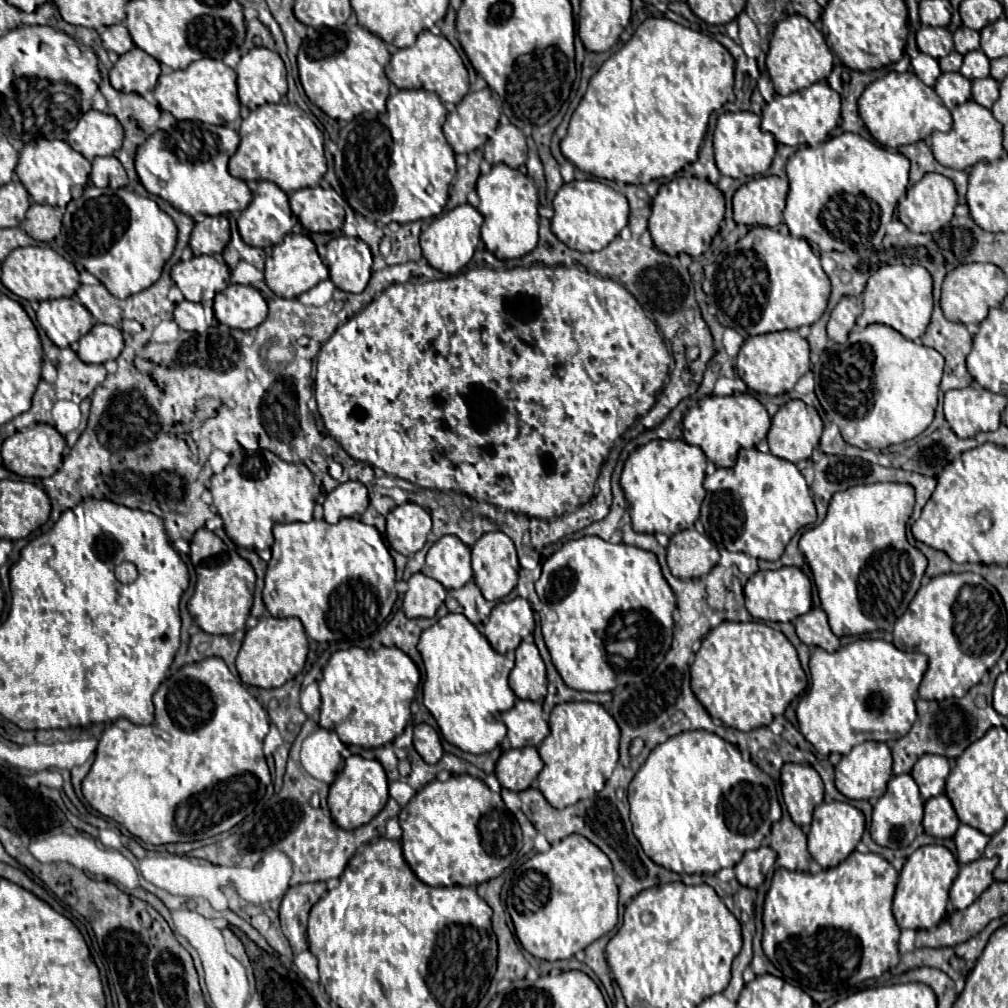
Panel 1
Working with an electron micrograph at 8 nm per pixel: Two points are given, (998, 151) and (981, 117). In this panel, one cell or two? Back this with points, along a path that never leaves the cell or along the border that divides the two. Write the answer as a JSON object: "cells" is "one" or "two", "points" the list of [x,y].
{"cells":"one","points":[[980,136]]}

